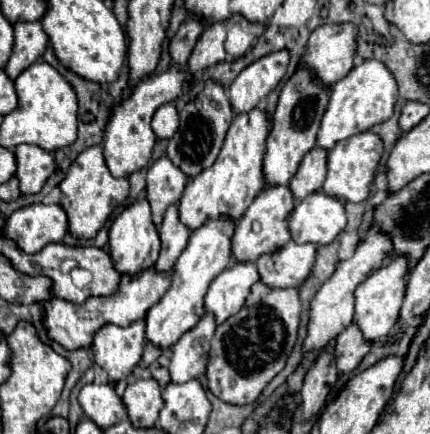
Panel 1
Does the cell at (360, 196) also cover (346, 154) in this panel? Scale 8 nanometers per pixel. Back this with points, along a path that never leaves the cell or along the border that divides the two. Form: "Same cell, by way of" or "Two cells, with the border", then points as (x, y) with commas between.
Same cell, by way of (345, 191)

